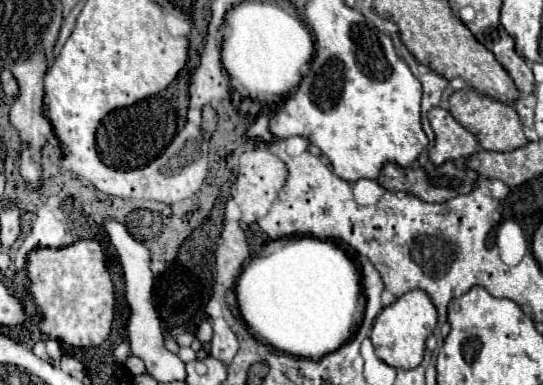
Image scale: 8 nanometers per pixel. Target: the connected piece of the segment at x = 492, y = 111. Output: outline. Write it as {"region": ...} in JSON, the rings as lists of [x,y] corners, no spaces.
{"region":[[[461,89],[455,91],[449,97],[449,113],[455,117],[457,123],[461,123],[465,129],[469,129],[487,151],[513,151],[517,147],[523,147],[527,143],[527,137],[523,135],[523,125],[519,121],[519,115],[509,107],[507,103],[495,101],[487,95],[481,95],[473,89]]]}

